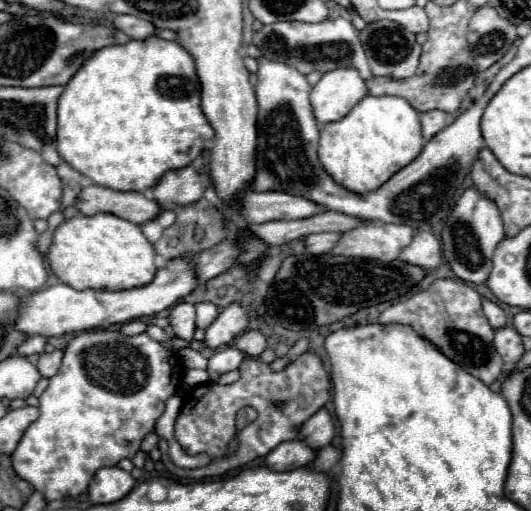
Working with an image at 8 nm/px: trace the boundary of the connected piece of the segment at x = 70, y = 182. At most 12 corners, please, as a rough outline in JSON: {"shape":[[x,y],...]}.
{"shape":[[71,165],[57,167],[63,183],[63,207],[73,205],[83,187],[91,185],[89,177]]}

